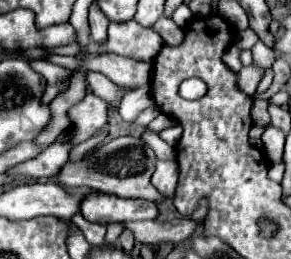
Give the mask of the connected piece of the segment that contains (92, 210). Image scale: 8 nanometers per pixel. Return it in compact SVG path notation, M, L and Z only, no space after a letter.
M92 193L82 201L84 219L100 225L128 223L142 219L156 219L158 207L154 201L144 199L122 199L108 193Z

